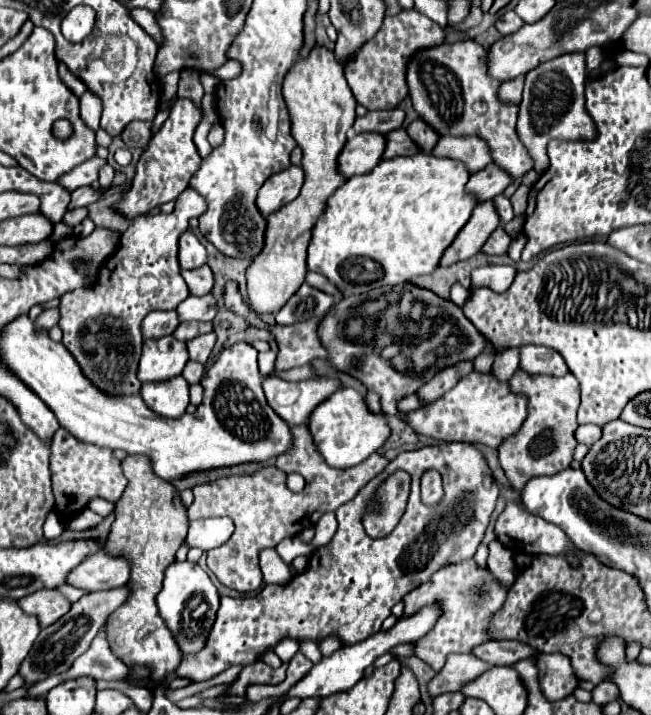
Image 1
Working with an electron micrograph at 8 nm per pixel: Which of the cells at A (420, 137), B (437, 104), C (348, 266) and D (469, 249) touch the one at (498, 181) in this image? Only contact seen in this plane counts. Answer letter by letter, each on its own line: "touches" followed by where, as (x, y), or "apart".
A: apart
B: touches (504, 170)
C: touches (469, 191)
D: touches (485, 199)

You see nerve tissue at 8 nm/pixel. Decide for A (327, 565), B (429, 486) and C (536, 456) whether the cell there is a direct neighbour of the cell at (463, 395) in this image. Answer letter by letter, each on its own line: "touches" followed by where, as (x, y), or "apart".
A: touches (455, 441)
B: apart
C: touches (523, 420)

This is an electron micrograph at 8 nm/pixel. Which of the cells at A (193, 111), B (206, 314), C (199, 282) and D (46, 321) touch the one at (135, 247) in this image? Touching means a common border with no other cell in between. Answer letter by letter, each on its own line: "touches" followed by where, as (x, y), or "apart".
A: touches (138, 216)
B: touches (182, 301)
C: touches (185, 282)
D: touches (59, 315)

